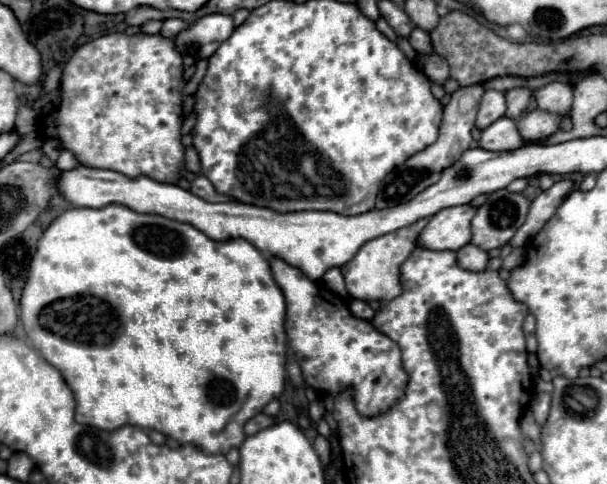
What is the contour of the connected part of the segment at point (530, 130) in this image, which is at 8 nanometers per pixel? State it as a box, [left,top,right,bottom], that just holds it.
[517,109,565,141]

